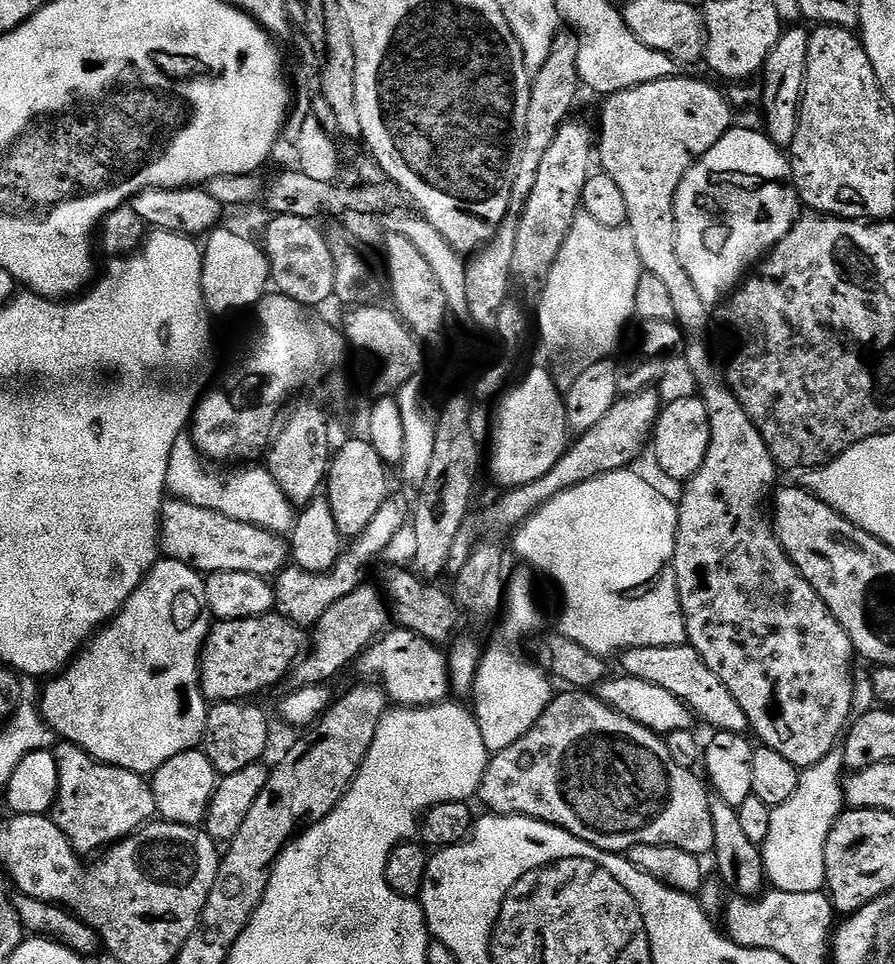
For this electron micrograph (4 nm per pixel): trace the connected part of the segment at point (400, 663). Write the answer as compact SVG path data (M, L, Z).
M393 627L385 631L364 653L363 664L372 675L369 677L380 681L393 705L426 708L430 704L443 704L449 699L447 655L437 645L408 628Z

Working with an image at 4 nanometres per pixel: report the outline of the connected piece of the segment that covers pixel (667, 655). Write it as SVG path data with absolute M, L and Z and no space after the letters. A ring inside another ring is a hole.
M675 644L674 646L638 646L628 648L619 653L619 671L626 676L642 678L642 682L650 682L654 686L662 686L662 690L670 690L674 698L678 698L684 705L692 709L697 717L700 716L712 727L712 730L722 732L739 732L741 734L749 731L746 710L738 704L734 694L726 690L722 678L702 662L698 650L694 650L691 644Z

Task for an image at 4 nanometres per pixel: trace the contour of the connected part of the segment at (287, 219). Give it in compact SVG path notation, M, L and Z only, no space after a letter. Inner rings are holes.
M275 215L262 236L262 247L268 253L268 271L275 291L305 306L324 304L336 295L334 254L330 254L328 236L315 219Z

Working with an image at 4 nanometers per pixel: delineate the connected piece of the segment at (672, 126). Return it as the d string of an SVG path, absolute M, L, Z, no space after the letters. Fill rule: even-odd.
M659 80L643 84L630 90L616 92L603 101L604 113L600 116L600 132L598 128L598 164L603 175L614 178L626 198L628 222L626 227L634 234L634 246L638 250L638 258L643 271L654 274L666 285L676 320L685 333L700 336L708 328L709 305L702 302L698 290L694 290L694 282L690 282L690 274L686 274L686 266L678 258L678 230L674 215L674 197L684 175L718 142L724 135L732 131L733 105L729 97L724 96L712 84L704 80Z

